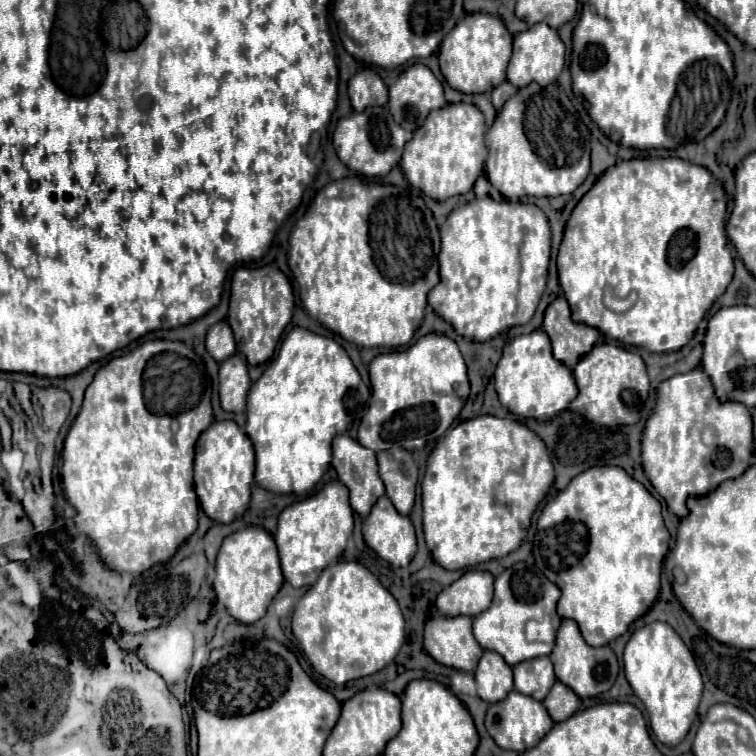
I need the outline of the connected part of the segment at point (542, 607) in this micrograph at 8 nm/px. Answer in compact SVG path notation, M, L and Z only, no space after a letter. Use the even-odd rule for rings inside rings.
M516 562L496 577L490 608L474 618L476 642L484 650L498 652L508 662L508 666L516 666L528 658L548 656L554 647L561 623L556 611L560 595L560 589L544 578L542 572L534 568L522 568Z

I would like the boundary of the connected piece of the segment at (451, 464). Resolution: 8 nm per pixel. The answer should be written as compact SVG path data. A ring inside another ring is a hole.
M478 416L450 428L428 456L426 474L422 478L424 540L434 562L446 570L462 570L488 560L504 558L516 550L526 538L532 514L538 502L548 494L552 482L554 468L548 458L546 444L516 420ZM468 470L484 470L484 474L468 474ZM512 470L528 470L528 474L512 474Z

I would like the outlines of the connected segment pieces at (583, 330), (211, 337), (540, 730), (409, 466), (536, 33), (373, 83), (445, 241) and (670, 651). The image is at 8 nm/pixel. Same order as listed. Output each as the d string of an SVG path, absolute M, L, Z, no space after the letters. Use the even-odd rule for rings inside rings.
M556 298L546 308L542 328L552 340L554 358L564 362L568 368L574 368L576 362L580 362L580 358L600 342L600 332L596 328L572 322L570 308L564 298Z
M226 320L214 324L214 326L208 330L206 350L208 350L208 354L210 354L216 362L222 362L224 358L230 358L230 356L236 352L236 342L234 342L232 330L230 330L230 326L228 326Z
M512 690L504 700L490 704L488 714L486 714L488 734L504 750L516 750L516 752L530 750L532 746L536 746L536 742L540 742L540 738L544 738L544 734L548 734L548 730L552 726L554 726L554 722L548 716L548 712L544 710L542 702L538 702L530 696L524 696L516 690Z
M394 446L390 450L378 452L378 468L386 486L386 496L392 498L392 504L400 514L408 516L414 506L416 484L418 484L418 466L408 450Z
M546 22L530 26L528 30L514 36L514 52L508 64L508 80L516 88L524 88L530 82L538 82L540 86L548 86L548 82L556 82L558 74L564 68L564 44L556 30L552 30Z
M370 68L350 78L348 96L354 110L364 110L364 106L384 106L388 102L388 90L382 78Z
M476 198L450 212L440 236L440 282L430 290L428 304L456 334L486 342L534 316L550 262L550 226L538 206Z
M666 622L638 628L624 648L624 674L648 710L650 726L664 746L676 746L688 734L702 696L702 676L692 652Z

